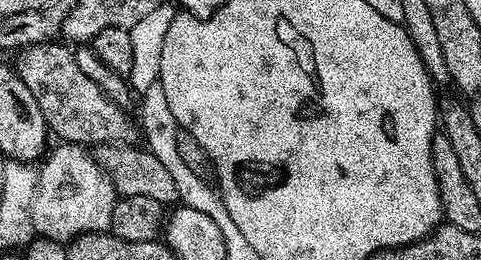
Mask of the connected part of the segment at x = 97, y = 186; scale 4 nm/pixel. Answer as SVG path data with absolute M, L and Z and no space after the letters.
M61 142L52 150L44 155L37 170L37 187L31 200L35 234L68 244L79 234L108 231L119 197L111 176L78 142Z

